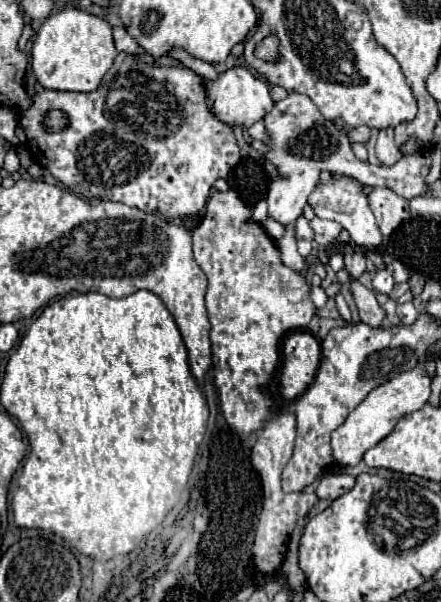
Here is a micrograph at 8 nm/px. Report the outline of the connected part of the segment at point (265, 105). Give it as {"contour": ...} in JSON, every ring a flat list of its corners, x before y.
{"contour":[[232,66,232,68,224,70,214,82,210,82,208,96,210,96,210,100,214,104,214,110,216,110,216,114,222,122,238,124,238,126,244,126,244,128,262,120,274,106,268,84,264,84,260,78,256,78,244,66]]}

